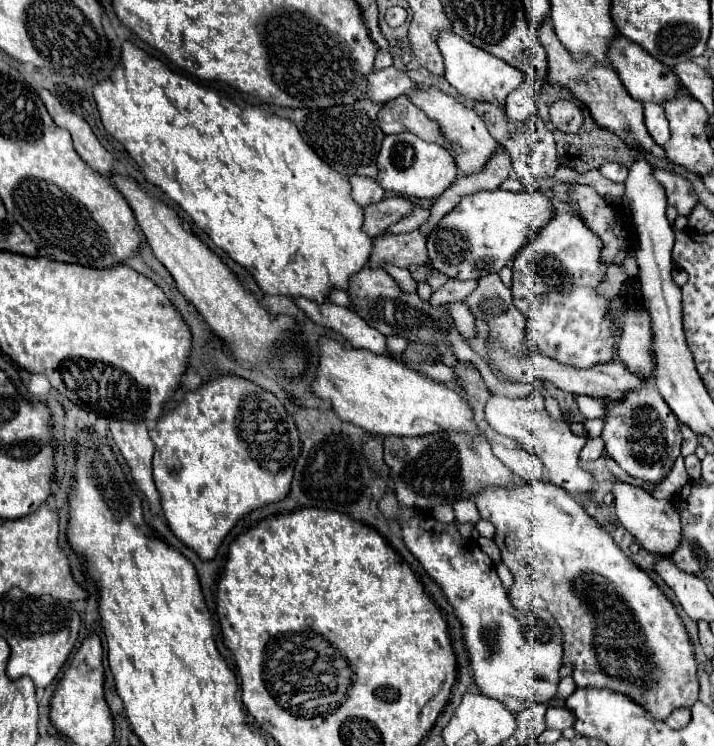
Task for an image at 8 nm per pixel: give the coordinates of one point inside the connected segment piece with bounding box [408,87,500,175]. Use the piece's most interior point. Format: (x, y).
(473, 146)

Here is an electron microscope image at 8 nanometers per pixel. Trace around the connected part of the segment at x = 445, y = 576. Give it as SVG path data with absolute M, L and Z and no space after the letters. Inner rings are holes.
M430 513L402 523L402 539L412 555L424 565L428 575L440 585L452 603L464 631L470 667L478 689L502 701L512 713L520 713L536 703L550 703L558 693L562 667L562 631L556 619L544 611L542 617L522 613L508 601L492 559L474 539L466 539L454 525L436 523Z

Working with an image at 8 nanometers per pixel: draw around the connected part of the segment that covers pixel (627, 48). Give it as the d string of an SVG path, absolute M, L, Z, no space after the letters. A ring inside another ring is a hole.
M620 35L620 41L612 45L612 67L618 71L618 77L622 79L626 91L632 95L632 99L642 101L642 103L666 103L676 95L676 85L678 77L674 75L672 69L656 61L650 53L646 53L640 45L628 41L624 35Z

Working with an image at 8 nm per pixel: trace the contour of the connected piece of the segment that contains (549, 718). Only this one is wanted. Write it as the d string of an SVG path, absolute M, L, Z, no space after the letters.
M558 705L558 707L548 707L546 711L546 727L548 729L566 729L566 727L572 727L574 725L574 717L572 717L572 711Z

